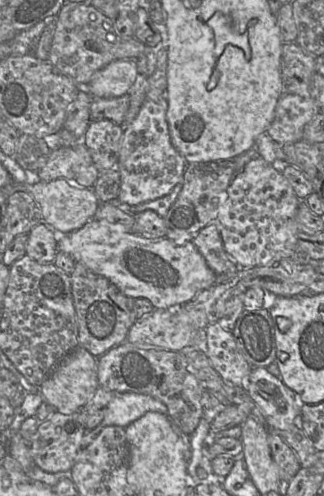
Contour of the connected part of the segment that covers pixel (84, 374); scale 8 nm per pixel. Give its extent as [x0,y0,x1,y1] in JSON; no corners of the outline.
[38,346,98,414]

